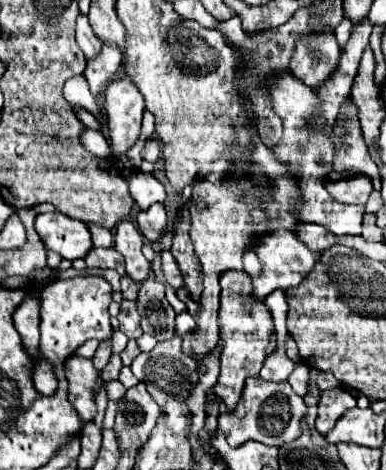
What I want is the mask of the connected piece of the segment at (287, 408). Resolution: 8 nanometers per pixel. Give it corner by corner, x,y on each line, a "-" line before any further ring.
248,377
242,399
234,411
222,413
218,417
218,427
224,431
228,443
232,447
242,445
244,441
264,441
266,445
282,445
286,441
294,441
300,431
300,423
306,415
306,405
300,395
294,393
288,381
272,383
260,377

